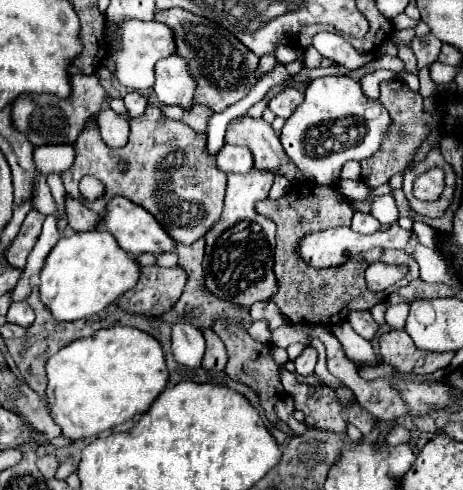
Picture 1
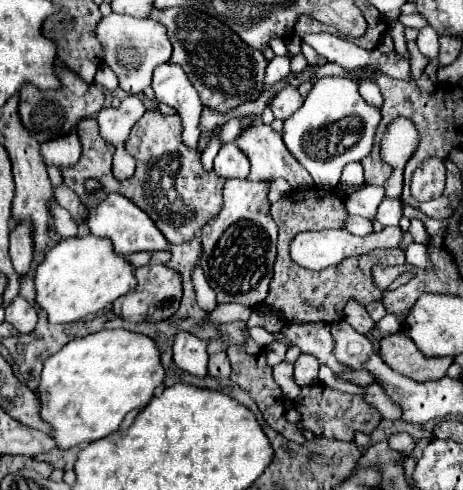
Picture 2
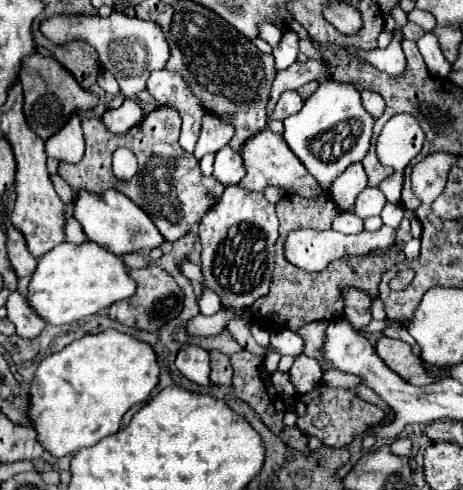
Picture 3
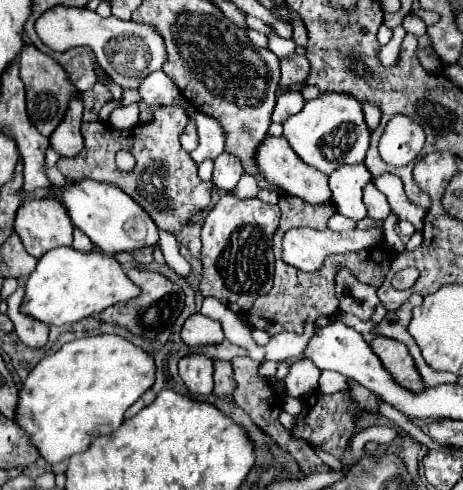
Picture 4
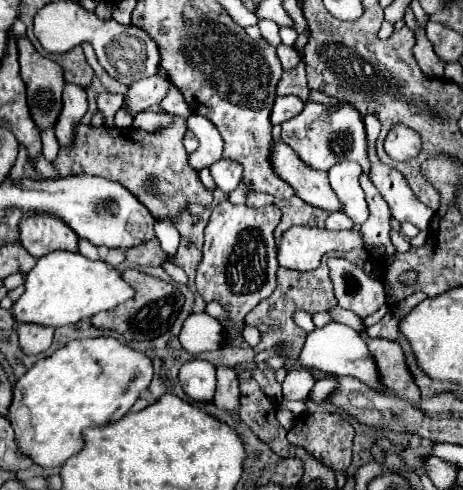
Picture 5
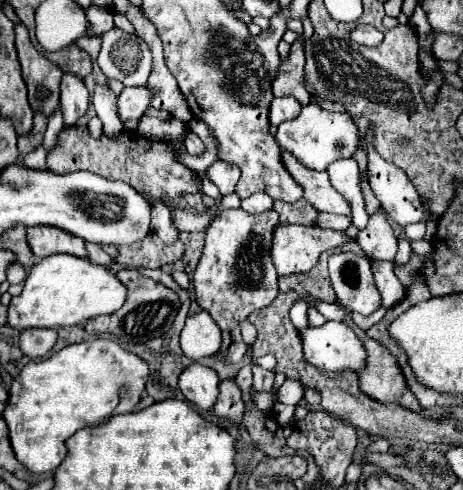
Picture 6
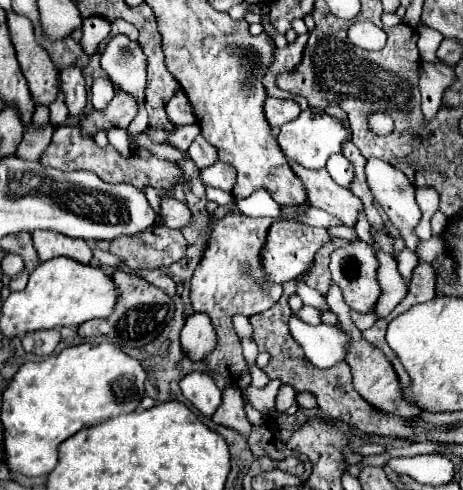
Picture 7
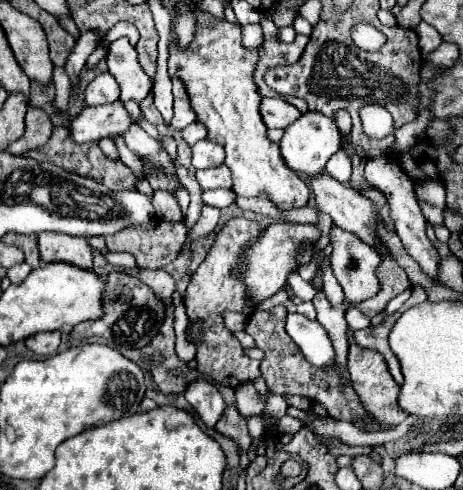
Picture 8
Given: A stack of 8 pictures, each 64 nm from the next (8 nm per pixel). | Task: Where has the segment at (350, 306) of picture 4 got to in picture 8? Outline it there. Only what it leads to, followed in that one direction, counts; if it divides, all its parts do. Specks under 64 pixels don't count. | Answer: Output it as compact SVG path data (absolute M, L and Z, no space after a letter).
M338 226L332 228L330 238L334 242L334 250L330 254L330 266L332 266L332 272L334 272L336 280L338 280L338 284L342 286L342 290L346 294L346 302L350 306L358 306L360 302L376 296L376 292L380 290L380 282L378 282L378 276L376 276L376 268L382 262L380 254L370 244L362 242L352 232L344 232Z

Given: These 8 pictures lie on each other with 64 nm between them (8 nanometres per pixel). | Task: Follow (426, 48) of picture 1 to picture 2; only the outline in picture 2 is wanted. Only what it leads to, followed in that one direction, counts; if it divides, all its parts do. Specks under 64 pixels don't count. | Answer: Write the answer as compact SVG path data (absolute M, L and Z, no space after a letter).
M410 42L410 68L412 68L412 78L414 80L422 74L422 70L426 68L426 64L428 64L428 56L424 56L418 50L416 42Z

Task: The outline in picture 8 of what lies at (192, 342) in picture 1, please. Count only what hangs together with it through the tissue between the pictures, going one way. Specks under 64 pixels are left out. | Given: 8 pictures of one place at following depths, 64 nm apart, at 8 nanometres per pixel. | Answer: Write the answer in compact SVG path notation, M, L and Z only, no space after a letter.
M194 380L186 386L184 392L186 400L192 404L192 408L200 414L200 418L206 422L206 426L214 426L220 418L220 412L224 412L224 398L218 392L218 388L206 380Z

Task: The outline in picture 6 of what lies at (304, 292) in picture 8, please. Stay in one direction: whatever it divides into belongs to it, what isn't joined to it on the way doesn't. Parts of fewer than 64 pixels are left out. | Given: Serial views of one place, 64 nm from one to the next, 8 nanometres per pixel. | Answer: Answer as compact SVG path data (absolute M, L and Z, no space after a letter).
M318 302L316 304L318 310L328 318L328 320L338 320L338 322L344 322L350 314L346 314L338 304L324 304L324 302Z

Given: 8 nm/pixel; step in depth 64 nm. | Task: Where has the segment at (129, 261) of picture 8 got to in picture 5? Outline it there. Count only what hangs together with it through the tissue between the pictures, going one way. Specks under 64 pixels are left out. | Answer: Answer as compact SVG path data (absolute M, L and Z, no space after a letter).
M80 238L78 240L78 252L82 254L82 256L86 256L86 258L92 258L92 260L98 260L100 256L98 256L98 250L96 250L96 246L94 244L90 244L88 240L84 240L84 238Z

